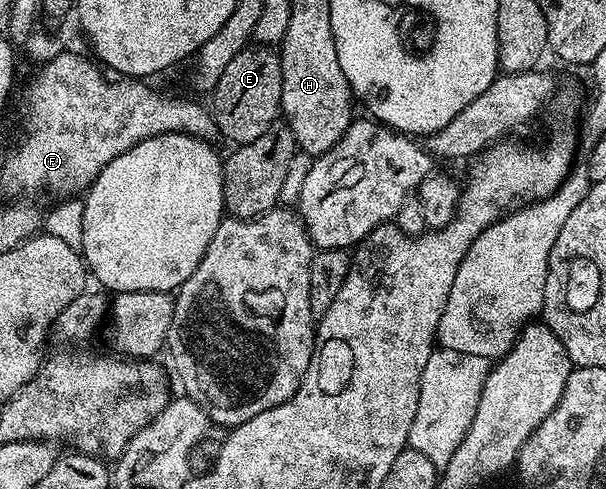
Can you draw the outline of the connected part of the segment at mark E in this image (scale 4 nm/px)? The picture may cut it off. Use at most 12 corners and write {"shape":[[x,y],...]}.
{"shape":[[246,46],[211,91],[233,146],[278,123],[280,55]]}

